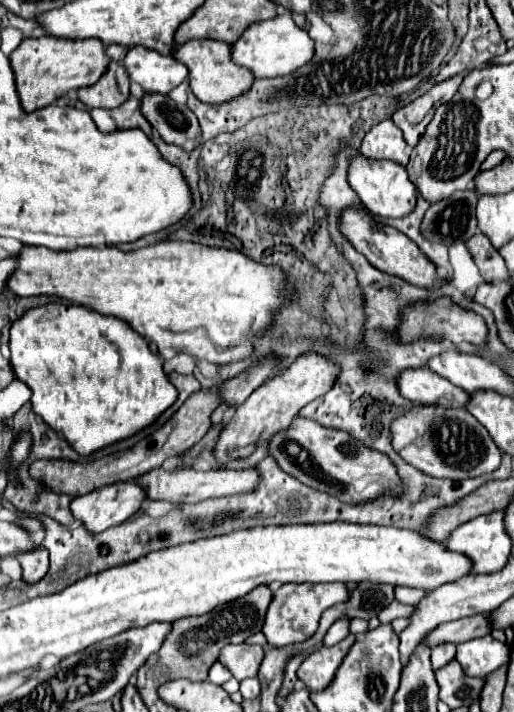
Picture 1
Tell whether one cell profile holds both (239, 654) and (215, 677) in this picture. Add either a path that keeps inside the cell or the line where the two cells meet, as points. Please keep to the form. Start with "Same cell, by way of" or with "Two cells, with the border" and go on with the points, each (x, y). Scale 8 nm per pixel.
Two cells, with the border (218, 660), (220, 663), (222, 663), (222, 665), (225, 665), (230, 670), (230, 673), (232, 673), (233, 676)

